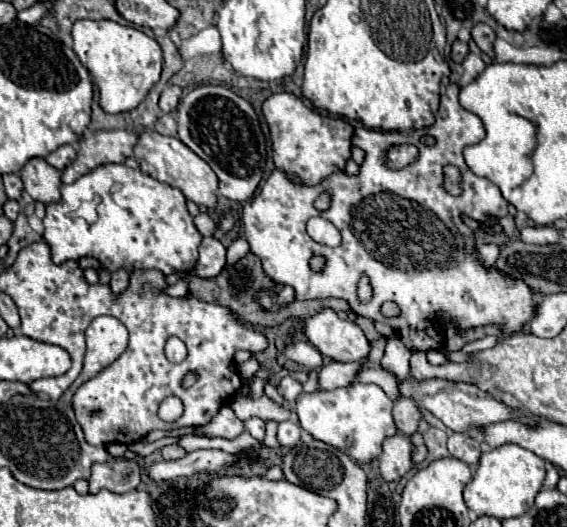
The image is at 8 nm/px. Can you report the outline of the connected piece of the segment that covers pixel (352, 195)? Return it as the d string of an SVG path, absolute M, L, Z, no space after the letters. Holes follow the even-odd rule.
M450 84L448 92L442 94L436 122L426 130L410 130L410 134L402 134L402 132L384 132L384 130L370 130L358 126L354 130L352 144L366 152L358 176L348 176L346 172L338 172L326 178L326 182L308 188L308 186L292 184L288 176L282 174L280 170L274 170L270 174L270 178L262 184L260 192L242 210L244 236L250 242L250 250L260 258L264 272L272 280L294 288L296 300L316 300L316 298L346 300L358 316L372 318L392 326L398 338L402 340L402 344L412 352L430 352L444 346L446 326L450 326L452 320L456 322L456 328L460 332L466 332L468 328L496 324L500 326L500 334L504 336L516 334L536 316L536 304L538 304L536 292L522 278L508 276L506 272L500 272L494 266L484 268L482 260L474 254L474 234L462 222L462 216L482 220L486 218L486 210L508 210L508 202L502 198L500 190L492 182L474 176L462 158L464 146L478 144L482 138L484 138L484 126L476 114L470 114L460 106L456 84ZM424 136L432 136L436 142L428 146L422 142ZM406 142L418 146L420 150L418 160L398 172L388 170L382 164L382 152L388 146L406 144ZM448 164L456 166L462 174L462 194L458 196L446 192L444 188L444 166ZM324 192L330 192L330 208L318 212L314 208L314 198L318 198ZM310 216L322 216L330 220L340 230L342 244L338 248L328 248L324 244L314 242L306 232L306 222ZM314 256L326 258L326 266L320 272L314 272L310 268L310 260ZM362 274L368 274L372 280L374 298L370 304L360 304L356 296L356 284ZM386 300L392 300L400 306L402 314L398 318L384 318L380 314L380 306Z

